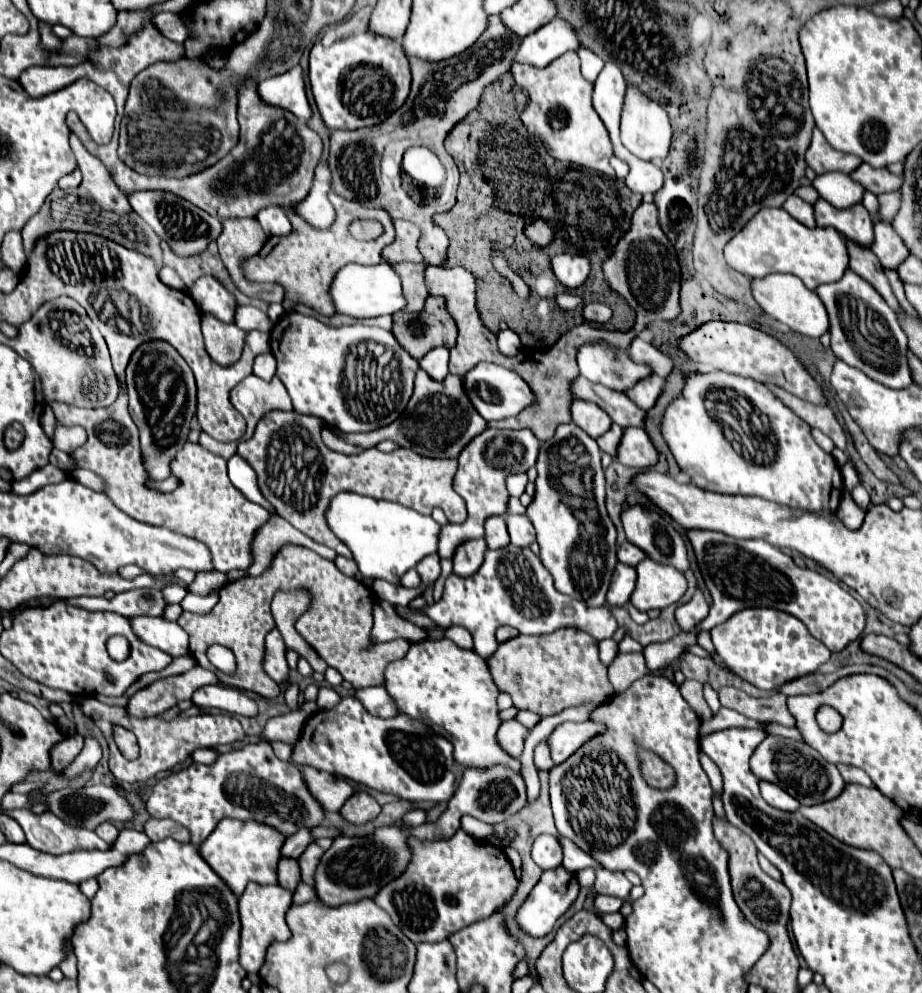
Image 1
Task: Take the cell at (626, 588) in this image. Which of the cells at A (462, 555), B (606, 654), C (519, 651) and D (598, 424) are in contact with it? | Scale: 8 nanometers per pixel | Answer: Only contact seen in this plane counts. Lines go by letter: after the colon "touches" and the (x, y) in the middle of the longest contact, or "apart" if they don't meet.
A: apart
B: apart
C: apart
D: apart

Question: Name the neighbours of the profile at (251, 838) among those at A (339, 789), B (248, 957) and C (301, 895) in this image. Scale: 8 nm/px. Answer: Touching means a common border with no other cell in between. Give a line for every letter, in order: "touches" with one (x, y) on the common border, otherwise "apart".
A: apart
B: touches (258, 883)
C: apart

